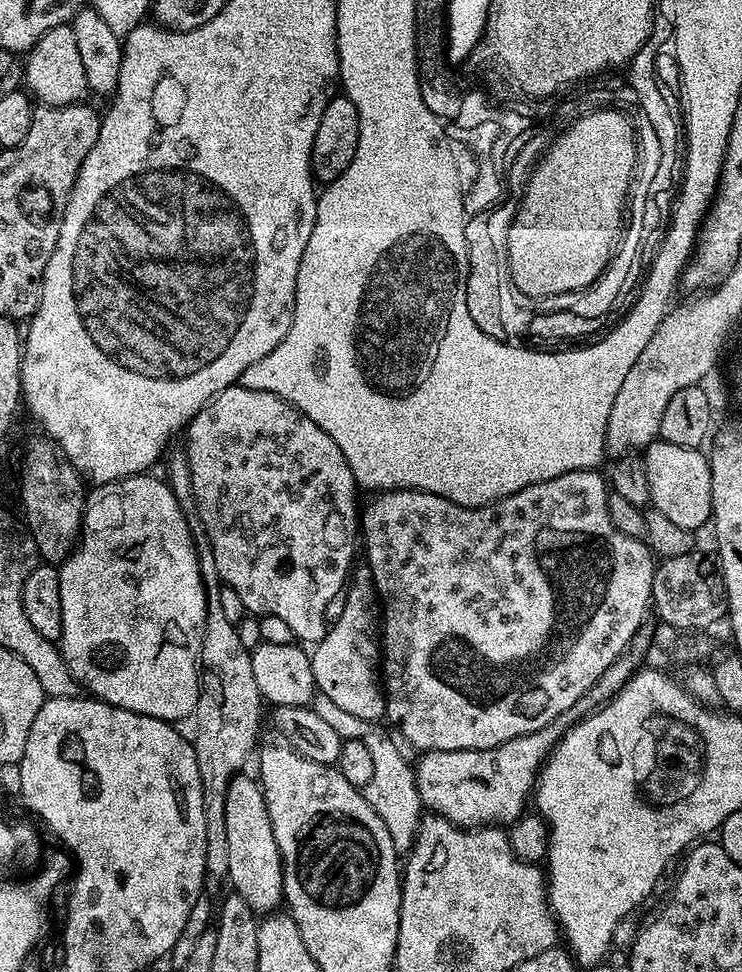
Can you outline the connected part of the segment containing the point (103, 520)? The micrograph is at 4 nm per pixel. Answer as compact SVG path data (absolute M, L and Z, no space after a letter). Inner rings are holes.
M141 474L126 476L112 484L95 485L87 493L84 501L84 523L80 529L76 551L64 559L59 569L62 590L62 634L58 647L70 674L80 683L81 689L95 699L105 700L108 704L153 716L159 720L180 722L183 716L191 717L196 711L196 703L200 697L200 647L204 641L208 596L204 593L204 583L200 577L196 557L196 544L192 540L192 532L188 529L188 517L184 515L180 503L176 501L176 496L167 483L163 479L155 480L152 474Z

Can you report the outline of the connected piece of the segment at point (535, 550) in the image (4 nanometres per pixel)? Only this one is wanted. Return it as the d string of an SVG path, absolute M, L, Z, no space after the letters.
M583 468L577 472L558 474L558 478L550 478L546 482L534 482L534 486L526 486L514 494L510 494L501 500L495 500L492 504L483 504L481 508L467 508L458 506L446 498L442 498L433 492L417 492L415 488L394 488L390 492L380 492L368 505L362 508L362 552L366 557L368 569L372 572L372 581L376 583L376 595L382 605L382 683L386 693L386 720L397 733L401 732L414 747L420 748L421 753L437 752L438 750L490 750L510 742L514 738L522 738L542 730L547 724L557 723L560 715L571 713L572 707L579 702L584 695L598 682L602 674L606 674L609 668L619 656L628 651L636 631L645 625L644 615L649 614L652 603L652 575L654 571L654 556L644 540L630 538L630 534L622 534L614 522L610 522L610 510L608 509L609 485L600 477L599 471L591 468Z

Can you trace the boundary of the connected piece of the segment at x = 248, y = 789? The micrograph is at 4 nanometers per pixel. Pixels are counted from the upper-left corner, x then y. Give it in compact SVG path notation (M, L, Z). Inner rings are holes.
M238 774L230 782L226 790L226 838L230 845L230 870L228 880L233 884L235 895L241 896L258 914L272 914L277 911L284 899L284 863L278 850L278 842L274 838L274 826L270 826L268 803L264 797L264 789L259 779L252 780L245 774Z

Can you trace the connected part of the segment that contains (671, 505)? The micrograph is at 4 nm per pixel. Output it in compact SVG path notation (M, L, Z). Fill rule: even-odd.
M655 439L643 449L646 478L650 481L650 504L657 513L674 522L674 525L699 530L712 518L712 466L700 448L674 446L662 439Z

